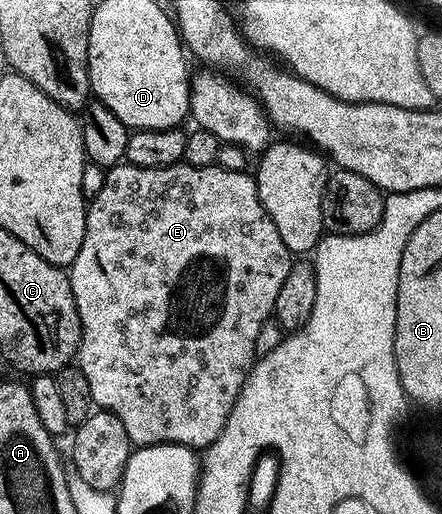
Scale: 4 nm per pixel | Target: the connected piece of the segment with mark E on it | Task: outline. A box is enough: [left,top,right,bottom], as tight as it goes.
[68,162,294,449]

